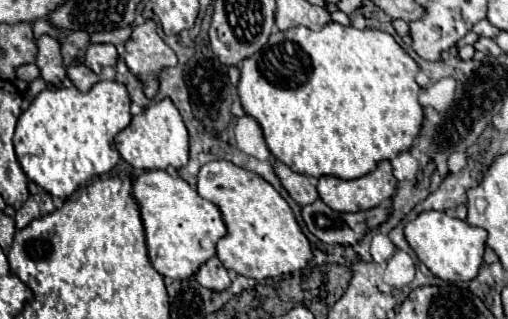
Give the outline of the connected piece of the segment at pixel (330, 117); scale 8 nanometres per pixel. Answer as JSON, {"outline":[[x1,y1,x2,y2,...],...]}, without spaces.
{"outline":[[330,21,320,31,306,27,276,31,262,51,242,63,238,95,244,111,260,123,270,153,292,171,310,177,334,175,340,179,356,179,374,171,380,161,392,161,398,153,412,147,424,119,418,101,418,71,418,63,390,33,372,27,344,27]]}

